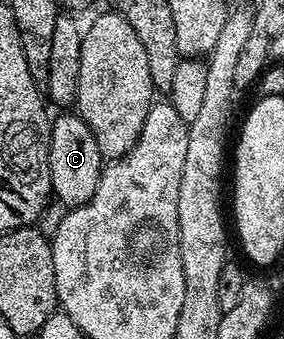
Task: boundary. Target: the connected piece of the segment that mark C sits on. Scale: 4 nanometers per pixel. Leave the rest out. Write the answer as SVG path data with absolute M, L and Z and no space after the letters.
M62 112L50 127L50 155L48 156L48 172L50 173L50 189L55 199L63 202L63 207L73 208L92 200L96 192L96 184L100 184L100 176L104 159L100 152L100 144L96 144L96 136L92 136L92 128L77 112Z

